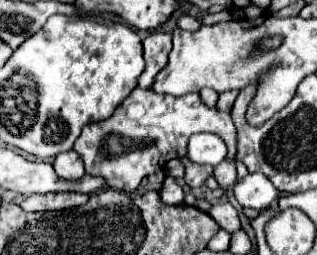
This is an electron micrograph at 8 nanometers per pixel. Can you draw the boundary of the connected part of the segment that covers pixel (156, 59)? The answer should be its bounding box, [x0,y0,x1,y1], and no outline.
[138,31,172,89]

